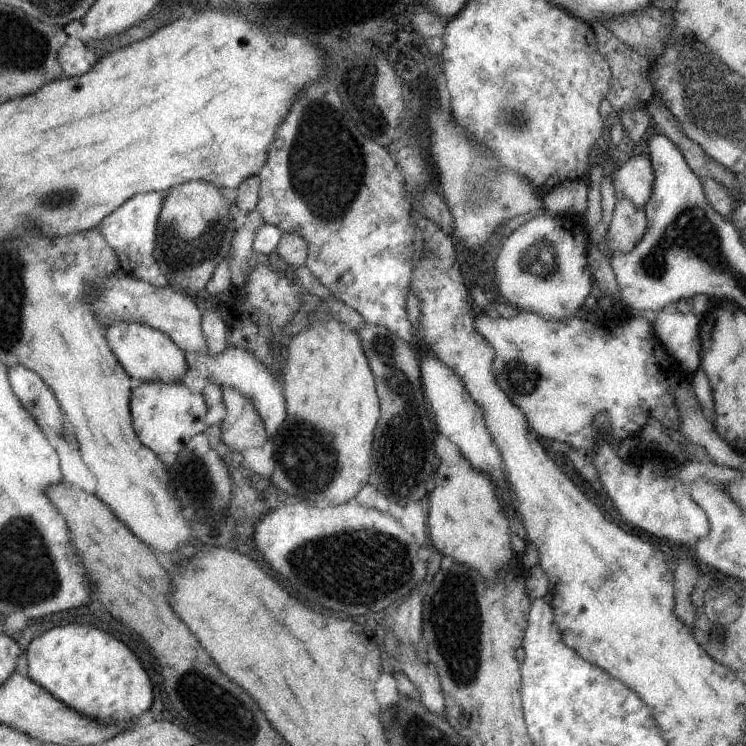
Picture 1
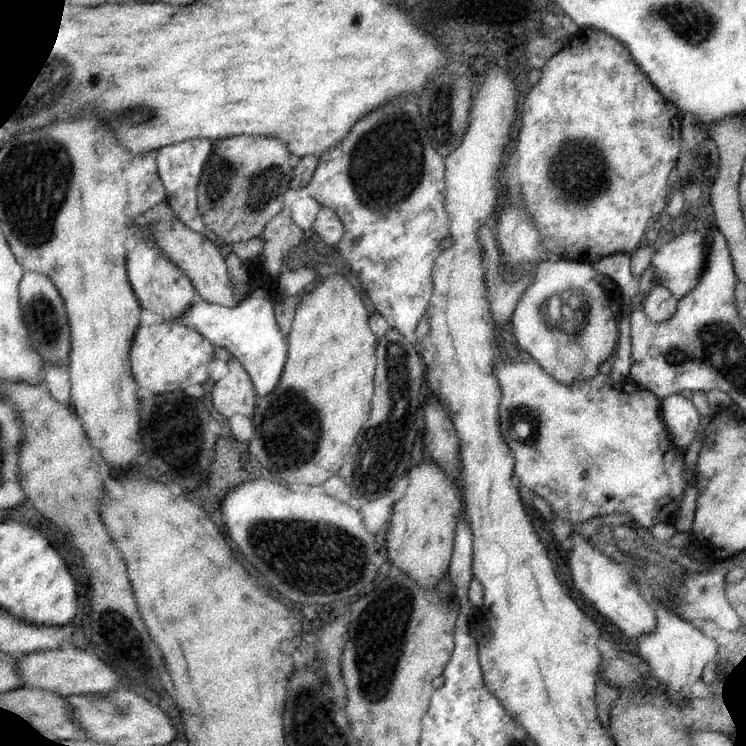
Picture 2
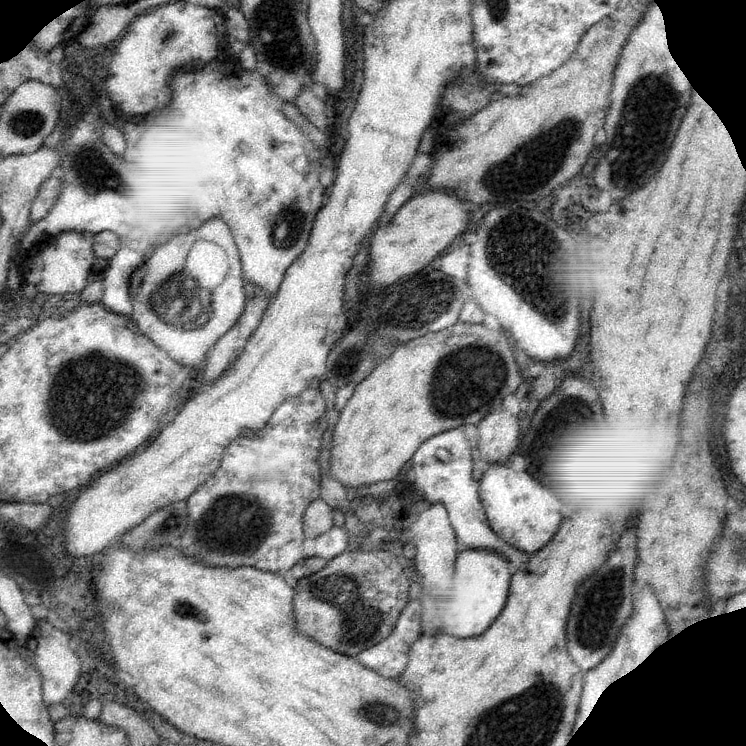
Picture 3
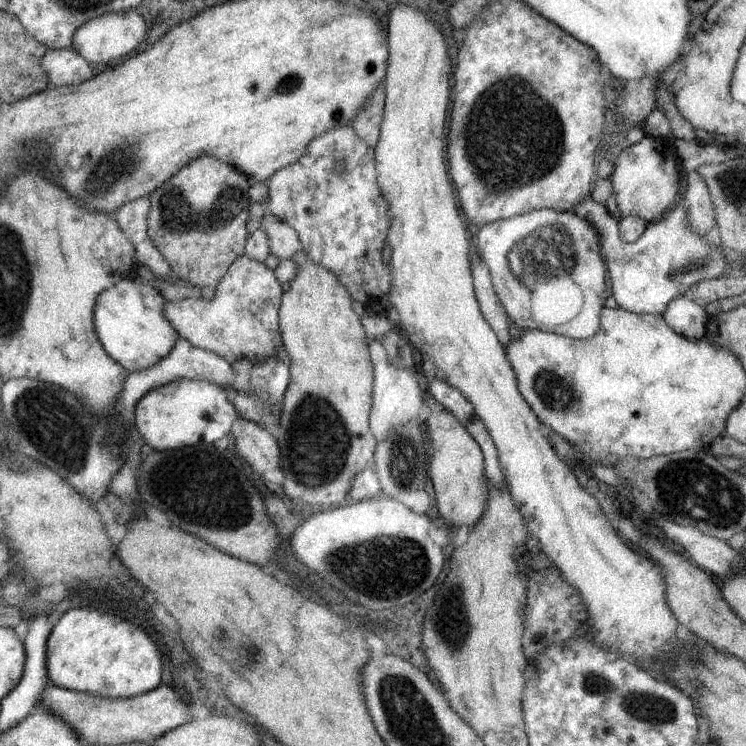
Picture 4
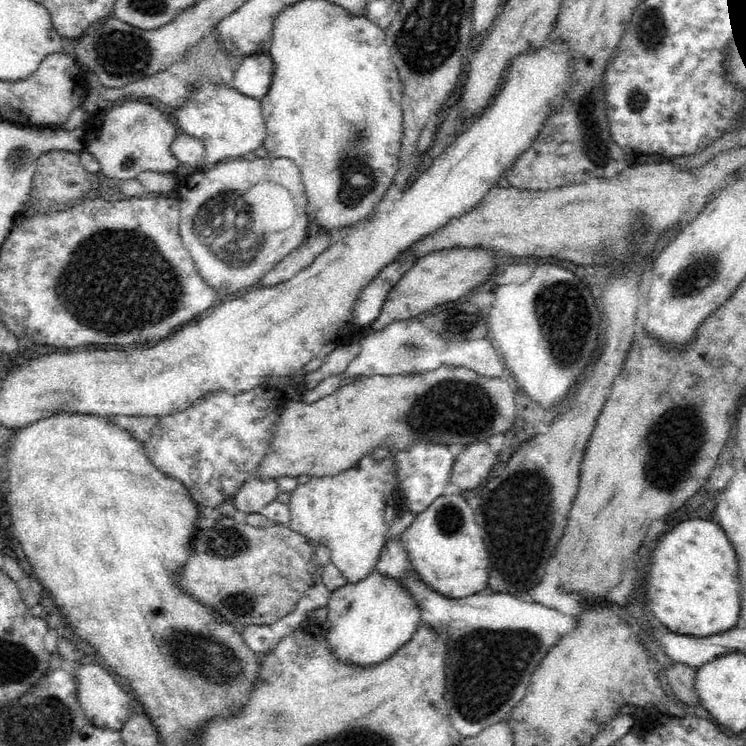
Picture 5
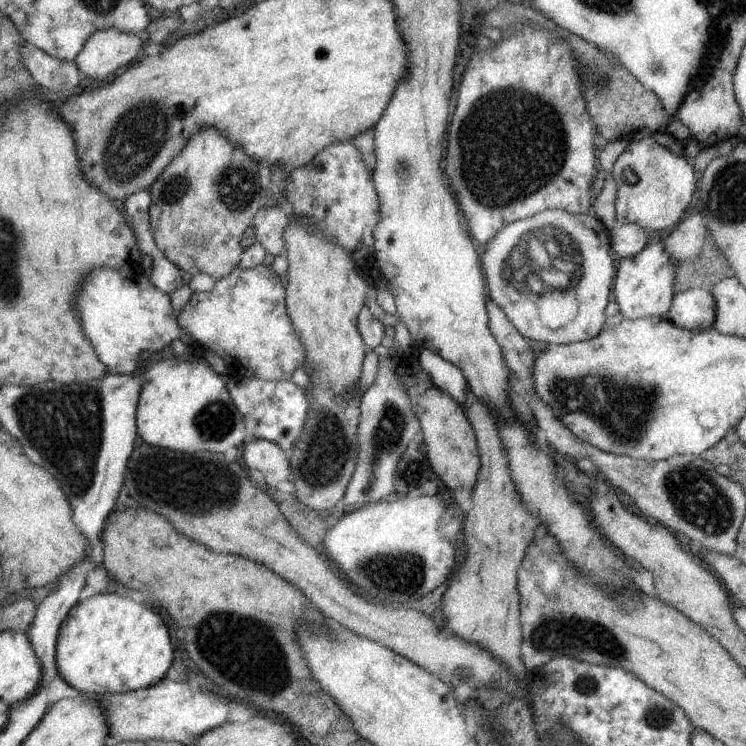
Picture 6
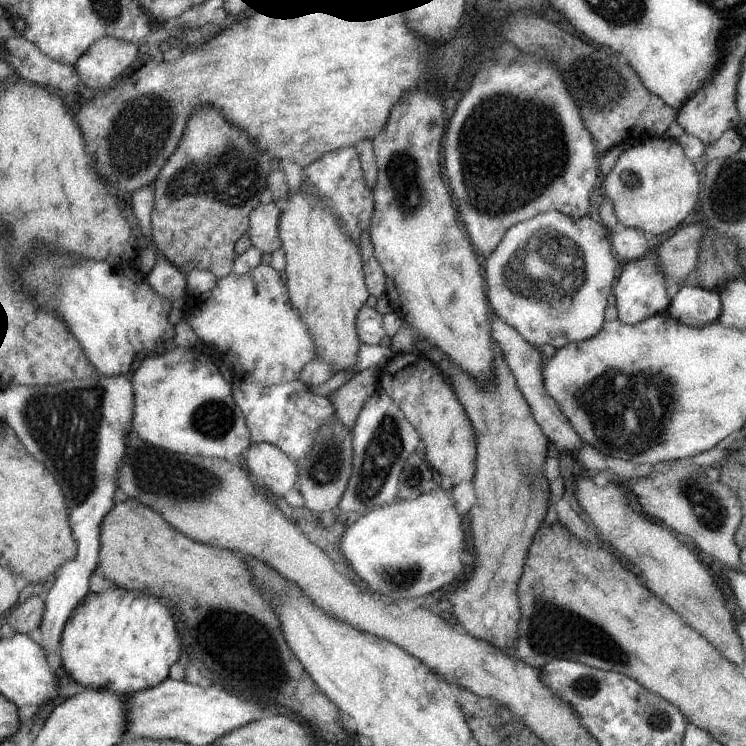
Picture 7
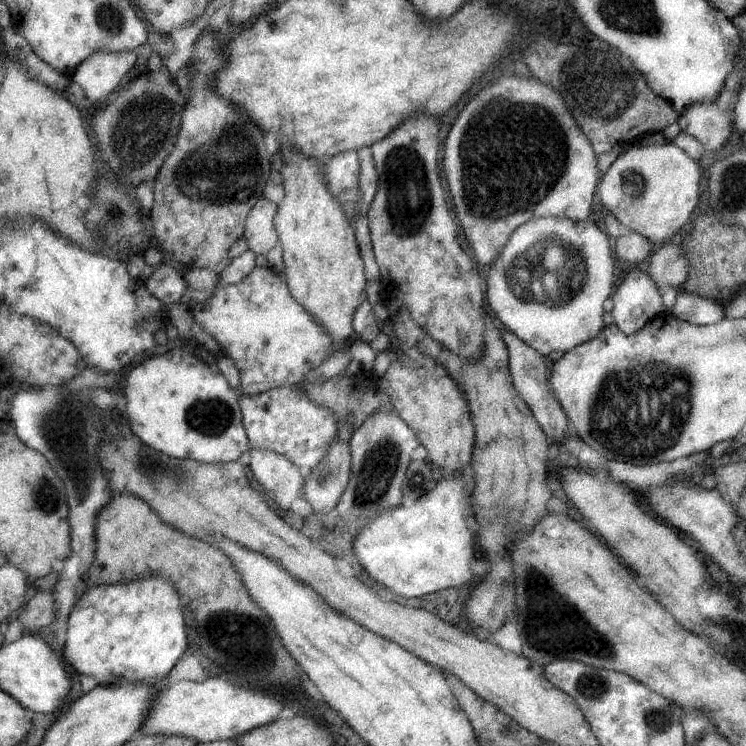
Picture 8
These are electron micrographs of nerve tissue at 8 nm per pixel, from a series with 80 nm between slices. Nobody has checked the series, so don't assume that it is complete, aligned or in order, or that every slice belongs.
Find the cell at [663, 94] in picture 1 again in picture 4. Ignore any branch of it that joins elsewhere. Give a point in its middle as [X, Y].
[702, 91]

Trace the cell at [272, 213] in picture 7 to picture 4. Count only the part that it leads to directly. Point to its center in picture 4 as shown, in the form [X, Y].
[286, 241]

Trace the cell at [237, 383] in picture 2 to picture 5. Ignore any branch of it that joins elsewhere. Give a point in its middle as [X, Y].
[475, 461]

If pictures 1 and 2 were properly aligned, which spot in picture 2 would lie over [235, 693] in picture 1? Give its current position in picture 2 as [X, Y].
[150, 641]

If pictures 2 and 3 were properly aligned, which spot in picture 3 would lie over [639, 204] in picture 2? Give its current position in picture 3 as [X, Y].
[60, 338]

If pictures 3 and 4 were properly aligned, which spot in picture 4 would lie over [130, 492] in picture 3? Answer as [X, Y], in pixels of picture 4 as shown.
[414, 105]

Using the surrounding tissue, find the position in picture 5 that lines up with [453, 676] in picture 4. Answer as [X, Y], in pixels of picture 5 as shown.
[655, 236]

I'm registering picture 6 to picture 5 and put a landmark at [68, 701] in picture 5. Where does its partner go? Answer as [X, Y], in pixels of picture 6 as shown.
[110, 10]

